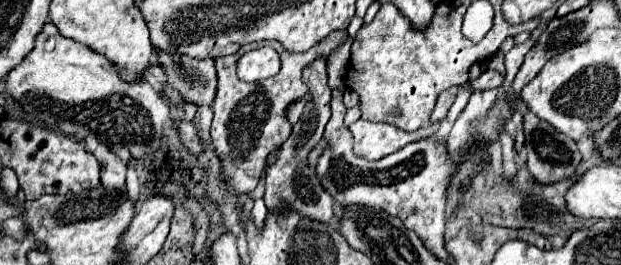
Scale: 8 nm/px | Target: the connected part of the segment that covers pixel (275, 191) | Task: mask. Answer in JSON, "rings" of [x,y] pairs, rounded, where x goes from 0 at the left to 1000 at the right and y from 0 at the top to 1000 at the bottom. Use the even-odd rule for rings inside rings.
{"rings":[[[510,226],[507,242],[501,242],[498,257],[491,257],[488,279],[491,317],[498,325],[504,377],[491,392],[491,415],[481,445],[481,460],[472,475],[469,513],[456,536],[452,551],[452,581],[446,596],[446,611],[430,642],[430,709],[427,709],[427,770],[436,800],[459,800],[459,792],[472,792],[481,815],[530,845],[536,823],[536,755],[533,740],[517,709],[510,664],[504,642],[494,634],[491,596],[498,581],[498,566],[504,558],[504,543],[510,543],[520,513],[523,468],[533,438],[530,415],[530,377],[533,377],[533,340],[527,332],[527,272],[523,272],[523,226]]]}

